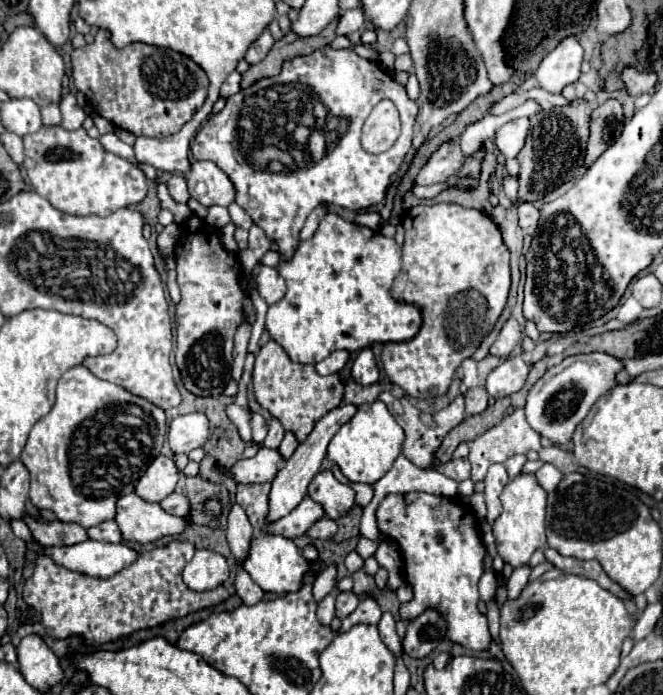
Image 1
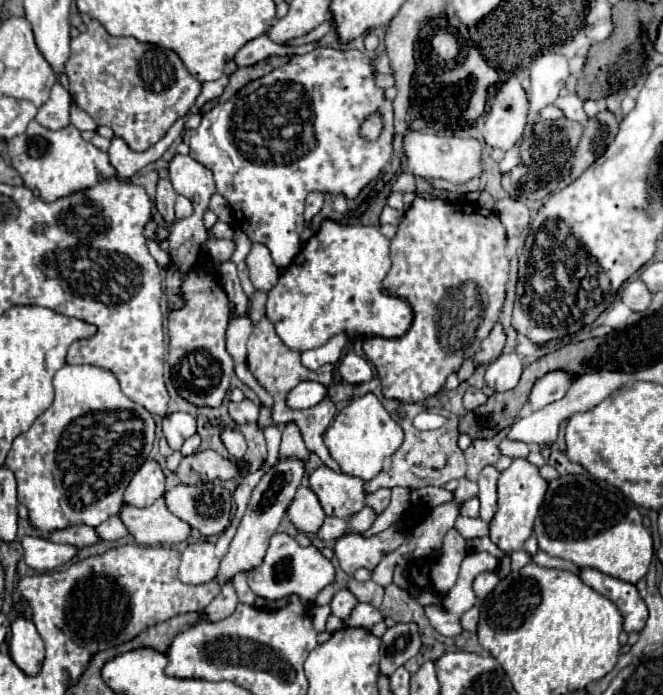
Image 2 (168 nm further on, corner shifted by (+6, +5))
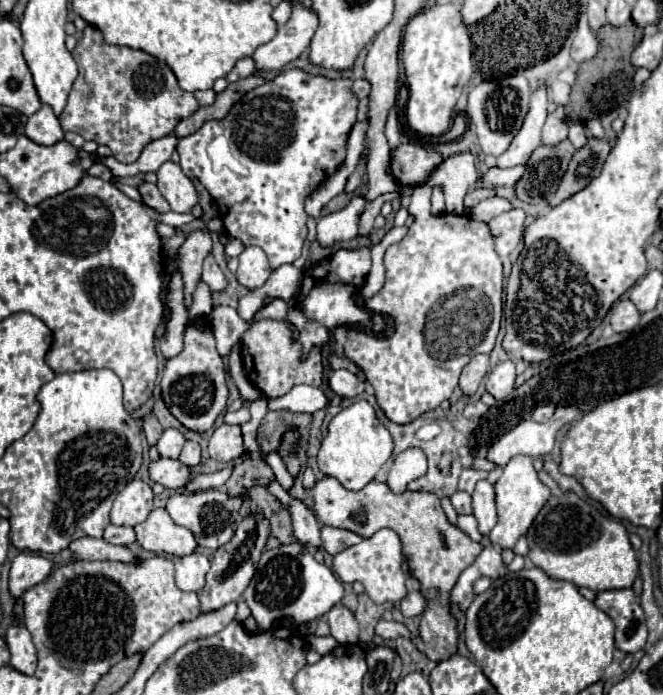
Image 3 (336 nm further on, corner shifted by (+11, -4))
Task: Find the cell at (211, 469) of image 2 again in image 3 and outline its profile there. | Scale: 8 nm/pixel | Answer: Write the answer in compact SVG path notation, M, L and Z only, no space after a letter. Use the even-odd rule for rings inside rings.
M160 459L150 463L150 479L168 489L184 489L192 479L192 471L180 461Z

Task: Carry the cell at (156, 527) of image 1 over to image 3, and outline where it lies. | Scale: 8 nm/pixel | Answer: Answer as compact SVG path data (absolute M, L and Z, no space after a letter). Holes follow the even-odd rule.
M154 509L144 523L134 527L134 531L138 545L156 555L184 557L196 549L192 531L176 525L166 509Z

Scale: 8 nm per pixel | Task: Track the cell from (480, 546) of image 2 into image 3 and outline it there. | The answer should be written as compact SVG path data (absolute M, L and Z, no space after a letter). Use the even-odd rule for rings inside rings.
M322 477L312 487L312 495L314 513L322 525L348 529L360 533L362 537L372 537L382 527L390 527L400 535L404 543L404 557L410 563L410 573L422 583L422 595L428 599L428 607L424 609L420 623L420 635L426 645L426 655L432 661L444 661L454 655L458 631L456 623L448 615L448 595L458 575L482 553L482 545L464 535L458 527L450 525L438 497L428 491L406 491L402 495L394 495L386 483L378 481L370 481L360 491L348 491L340 485L338 479Z

